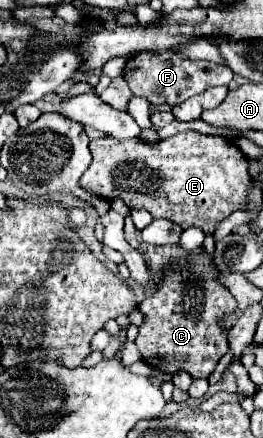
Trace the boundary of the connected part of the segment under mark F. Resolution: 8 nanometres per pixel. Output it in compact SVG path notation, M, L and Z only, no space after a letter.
M147 52L141 56L133 56L125 66L125 78L133 94L147 98L151 104L181 104L187 98L201 94L209 86L229 84L233 80L233 72L229 66L205 62L205 60L185 60L177 52Z

